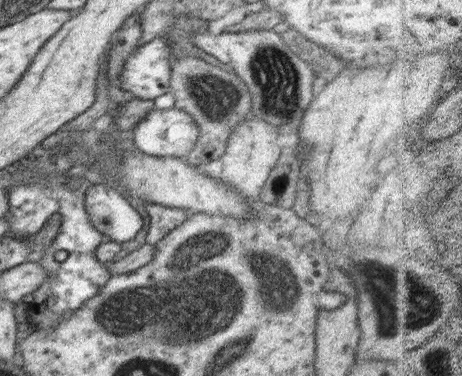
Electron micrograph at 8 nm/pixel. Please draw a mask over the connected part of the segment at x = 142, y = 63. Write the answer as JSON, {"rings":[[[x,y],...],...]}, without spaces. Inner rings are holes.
{"rings":[[[157,36],[140,45],[126,59],[120,75],[120,88],[131,95],[131,99],[154,101],[169,92],[172,53],[167,40],[167,37]]]}

